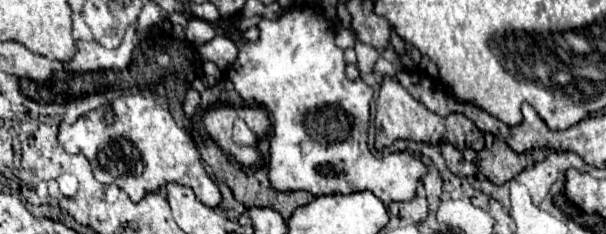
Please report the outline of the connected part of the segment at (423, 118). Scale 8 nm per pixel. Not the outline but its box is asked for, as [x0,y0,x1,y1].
[376,78,444,148]

